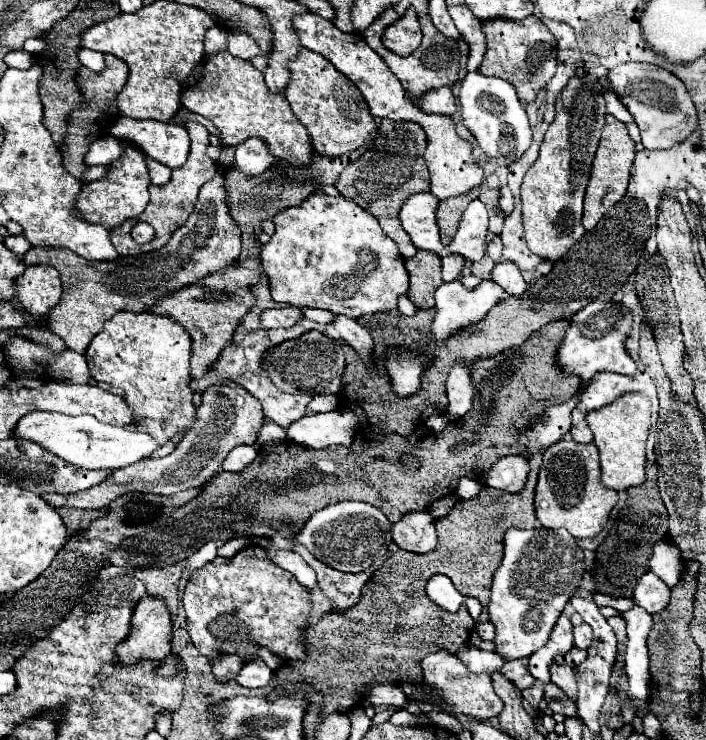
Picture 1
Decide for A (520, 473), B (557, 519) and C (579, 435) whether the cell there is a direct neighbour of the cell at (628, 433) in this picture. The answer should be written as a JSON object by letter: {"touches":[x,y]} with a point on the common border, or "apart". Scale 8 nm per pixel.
{"A":"apart","B":{"touches":[600,469]},"C":{"touches":[589,428]}}

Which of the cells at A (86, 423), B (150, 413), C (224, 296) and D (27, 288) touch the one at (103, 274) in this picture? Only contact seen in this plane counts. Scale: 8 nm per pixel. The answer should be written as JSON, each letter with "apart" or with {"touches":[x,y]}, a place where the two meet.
{"A":"apart","B":{"touches":[110,319]},"C":{"touches":[191,283]},"D":{"touches":[58,274]}}

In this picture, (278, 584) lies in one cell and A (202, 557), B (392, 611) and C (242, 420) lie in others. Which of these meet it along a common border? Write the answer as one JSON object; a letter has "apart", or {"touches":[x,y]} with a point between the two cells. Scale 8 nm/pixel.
{"A":{"touches":[204,563]},"B":{"touches":[304,649]},"C":"apart"}

